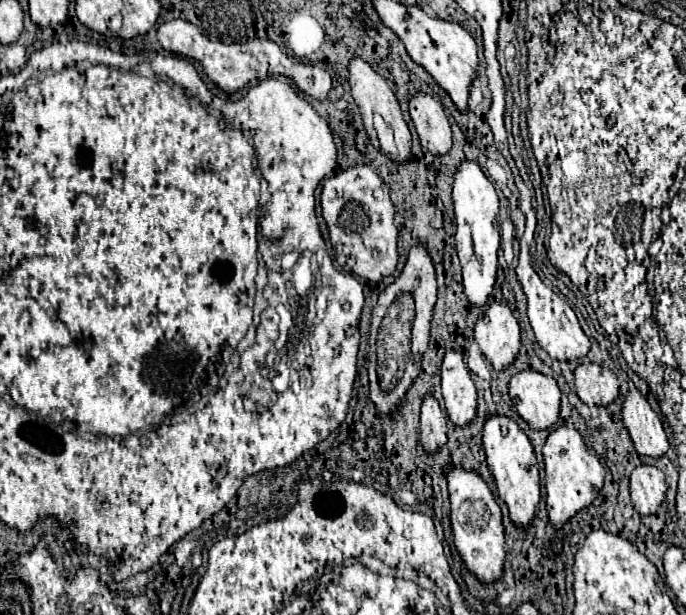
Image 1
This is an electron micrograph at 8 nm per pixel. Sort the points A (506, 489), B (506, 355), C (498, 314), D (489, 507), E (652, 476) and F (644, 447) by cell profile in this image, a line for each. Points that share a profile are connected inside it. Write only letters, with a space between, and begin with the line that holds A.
A
B C
D
E
F

